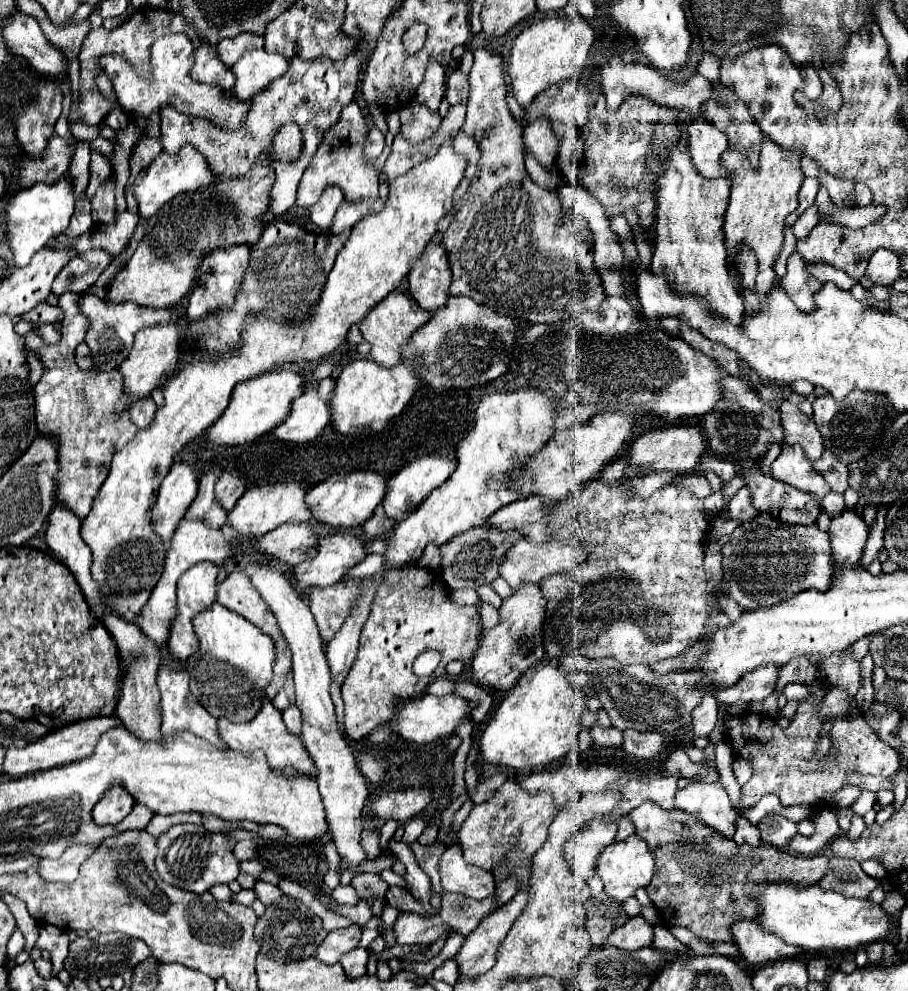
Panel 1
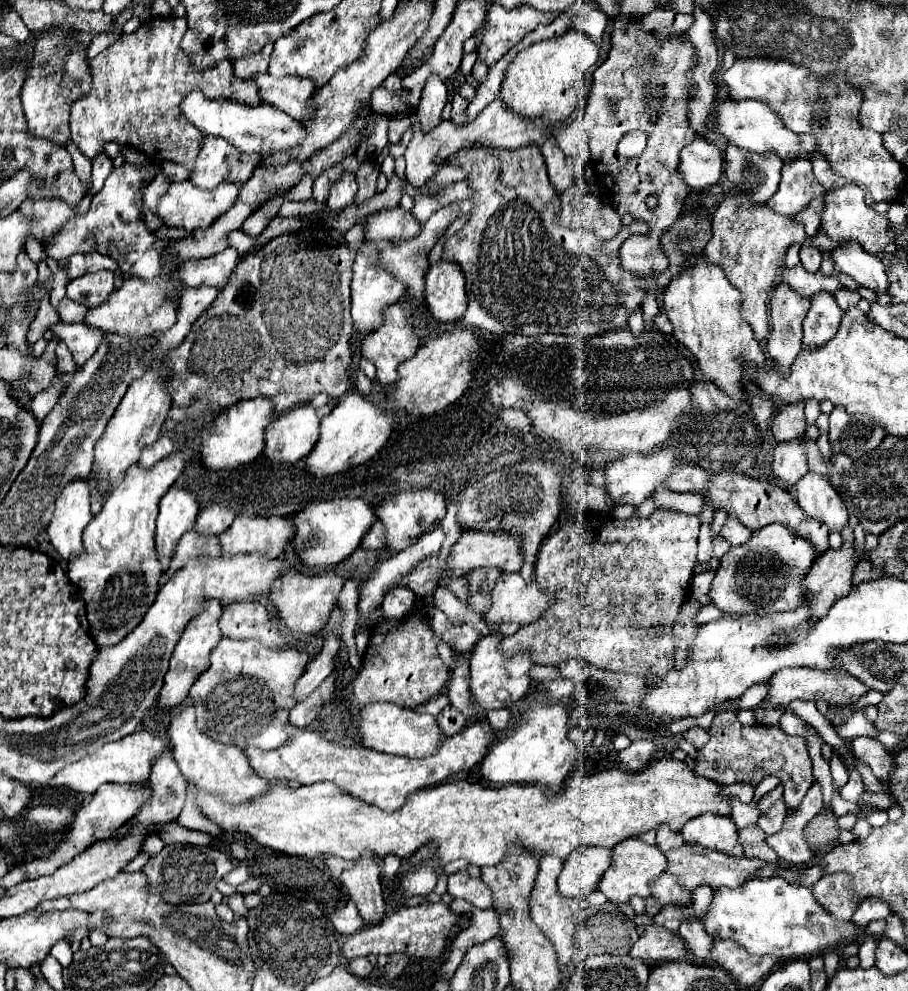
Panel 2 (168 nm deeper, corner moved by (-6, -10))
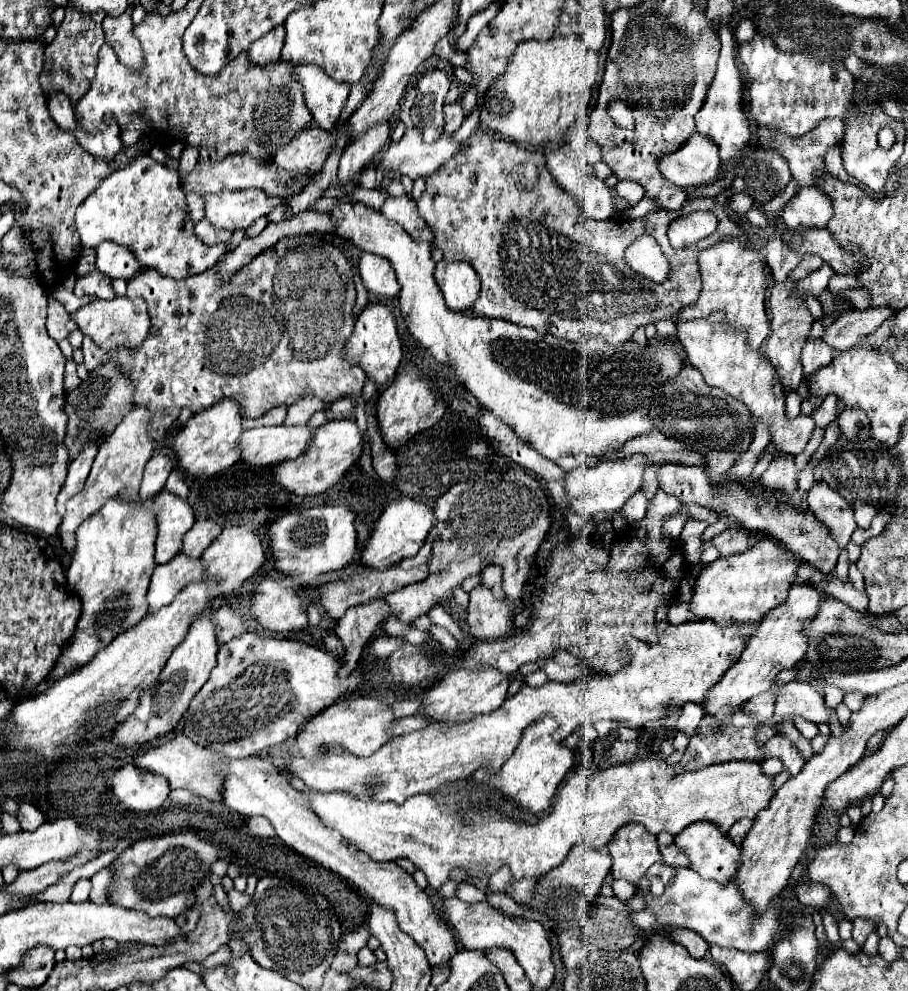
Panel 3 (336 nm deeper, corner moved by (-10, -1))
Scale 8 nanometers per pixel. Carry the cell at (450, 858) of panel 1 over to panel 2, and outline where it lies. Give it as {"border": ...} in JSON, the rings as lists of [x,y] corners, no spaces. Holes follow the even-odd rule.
{"border":[[[454,872],[448,878],[448,894],[464,898],[476,908],[492,908],[492,894],[480,878],[472,878],[468,872]]]}

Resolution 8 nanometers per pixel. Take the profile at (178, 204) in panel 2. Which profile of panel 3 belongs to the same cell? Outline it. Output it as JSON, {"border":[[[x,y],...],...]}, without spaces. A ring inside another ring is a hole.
{"border":[[[242,189],[242,191],[220,191],[204,193],[204,213],[214,227],[222,229],[240,229],[250,227],[256,219],[272,213],[284,199],[266,197],[260,189]]]}

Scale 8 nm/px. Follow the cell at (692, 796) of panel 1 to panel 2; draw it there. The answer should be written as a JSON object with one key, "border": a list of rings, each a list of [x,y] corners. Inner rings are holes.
{"border":[[[702,814],[698,818],[692,818],[682,828],[682,838],[688,844],[698,844],[708,850],[718,850],[734,858],[744,856],[744,850],[738,842],[738,828],[728,816]]]}

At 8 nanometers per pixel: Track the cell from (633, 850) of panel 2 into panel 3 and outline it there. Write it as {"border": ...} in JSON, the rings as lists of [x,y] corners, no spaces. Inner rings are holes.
{"border":[[[638,823],[618,829],[608,845],[608,853],[614,861],[610,869],[612,879],[626,879],[632,885],[638,885],[652,863],[662,861],[656,837]]]}

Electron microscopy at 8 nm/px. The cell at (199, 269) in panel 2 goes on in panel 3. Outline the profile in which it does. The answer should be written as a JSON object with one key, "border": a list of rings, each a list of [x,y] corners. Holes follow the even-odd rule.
{"border":[[[138,155],[130,165],[110,173],[100,183],[100,187],[92,195],[88,195],[86,201],[76,209],[74,223],[76,223],[76,233],[80,237],[82,247],[98,247],[100,241],[112,241],[112,243],[124,245],[134,253],[142,269],[156,269],[160,275],[166,275],[172,279],[184,279],[190,275],[204,273],[226,253],[226,245],[222,243],[206,245],[194,235],[192,231],[194,223],[186,217],[184,193],[180,187],[178,173],[166,169],[162,163],[154,161],[150,155]]]}

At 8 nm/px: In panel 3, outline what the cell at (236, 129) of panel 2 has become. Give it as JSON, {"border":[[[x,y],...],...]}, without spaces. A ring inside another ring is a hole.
{"border":[[[314,121],[302,127],[288,145],[276,151],[274,163],[290,175],[320,173],[330,153],[330,133],[320,129]]]}

